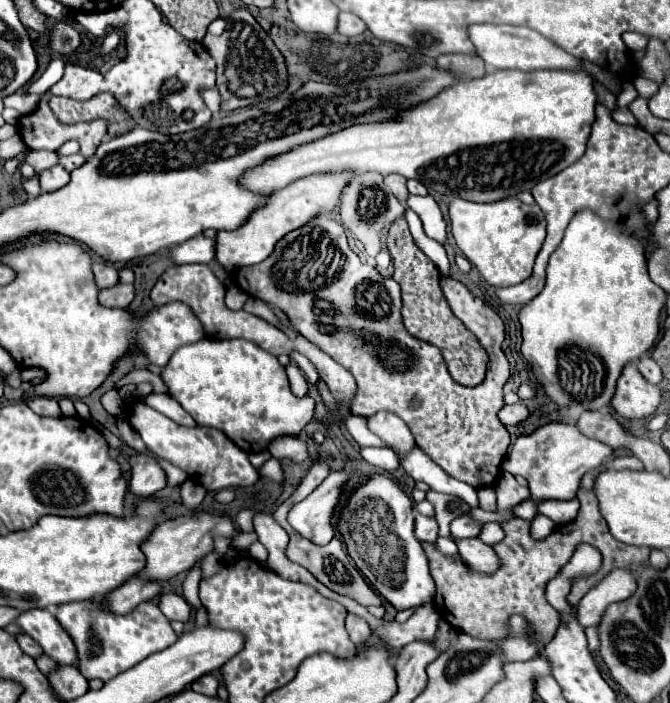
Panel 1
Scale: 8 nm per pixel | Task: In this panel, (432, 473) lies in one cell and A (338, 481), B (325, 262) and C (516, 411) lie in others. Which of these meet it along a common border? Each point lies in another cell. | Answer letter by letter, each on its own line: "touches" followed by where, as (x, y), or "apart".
A: apart
B: touches (444, 470)
C: apart

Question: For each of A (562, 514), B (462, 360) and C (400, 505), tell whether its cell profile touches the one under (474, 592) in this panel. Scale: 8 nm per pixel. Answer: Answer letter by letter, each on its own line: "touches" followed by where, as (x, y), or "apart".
A: touches (575, 515)
B: apart
C: touches (429, 568)

